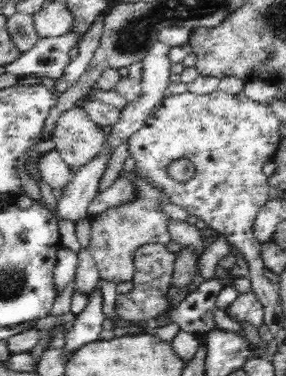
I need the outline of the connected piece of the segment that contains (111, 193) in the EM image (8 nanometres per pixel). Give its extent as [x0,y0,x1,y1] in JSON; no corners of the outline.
[87,176,137,217]

